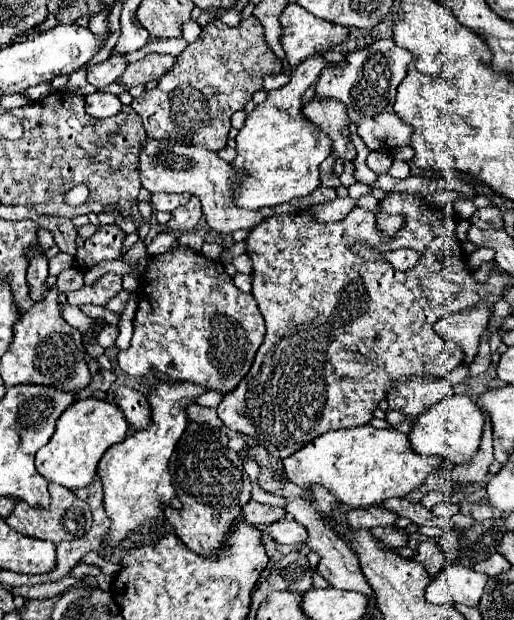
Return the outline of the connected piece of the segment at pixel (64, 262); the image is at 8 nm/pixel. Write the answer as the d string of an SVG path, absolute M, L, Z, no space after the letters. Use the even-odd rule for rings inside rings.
M63 252L55 254L53 258L49 258L49 268L51 268L51 274L53 274L53 276L61 274L63 270L67 270L67 268L71 268L73 265L74 258L67 256L67 254L63 254Z

